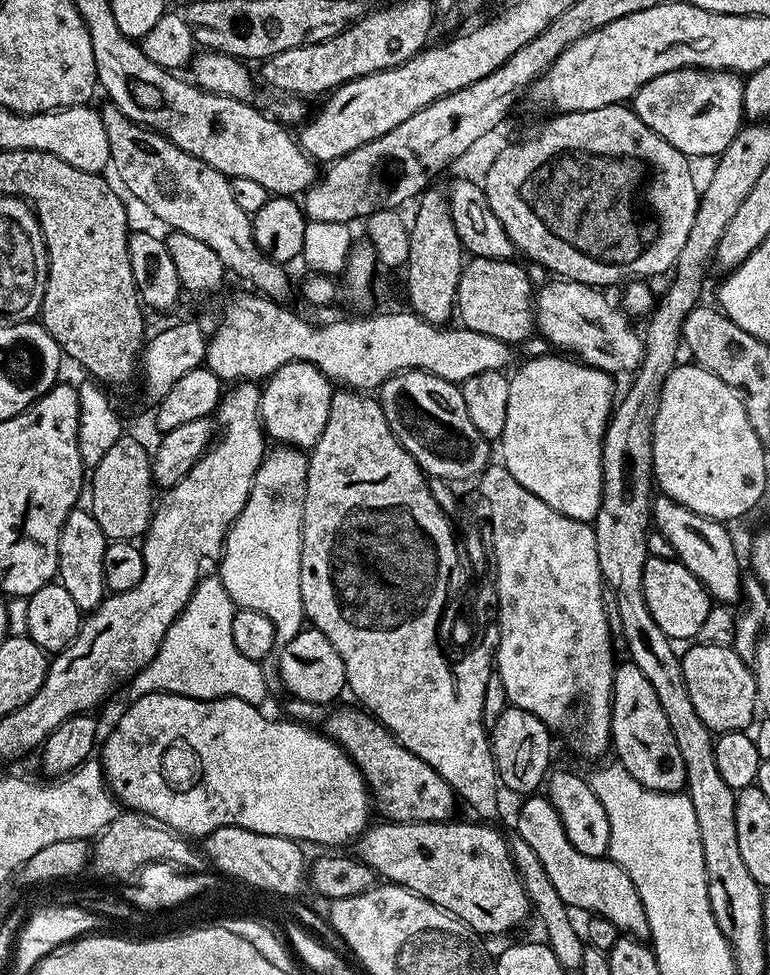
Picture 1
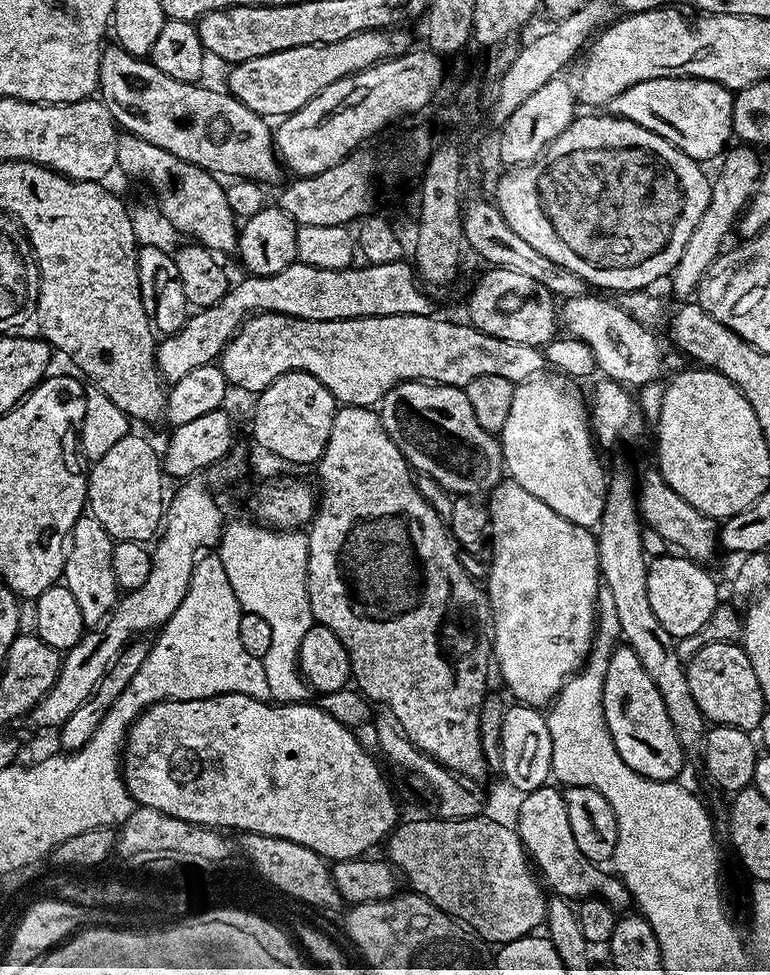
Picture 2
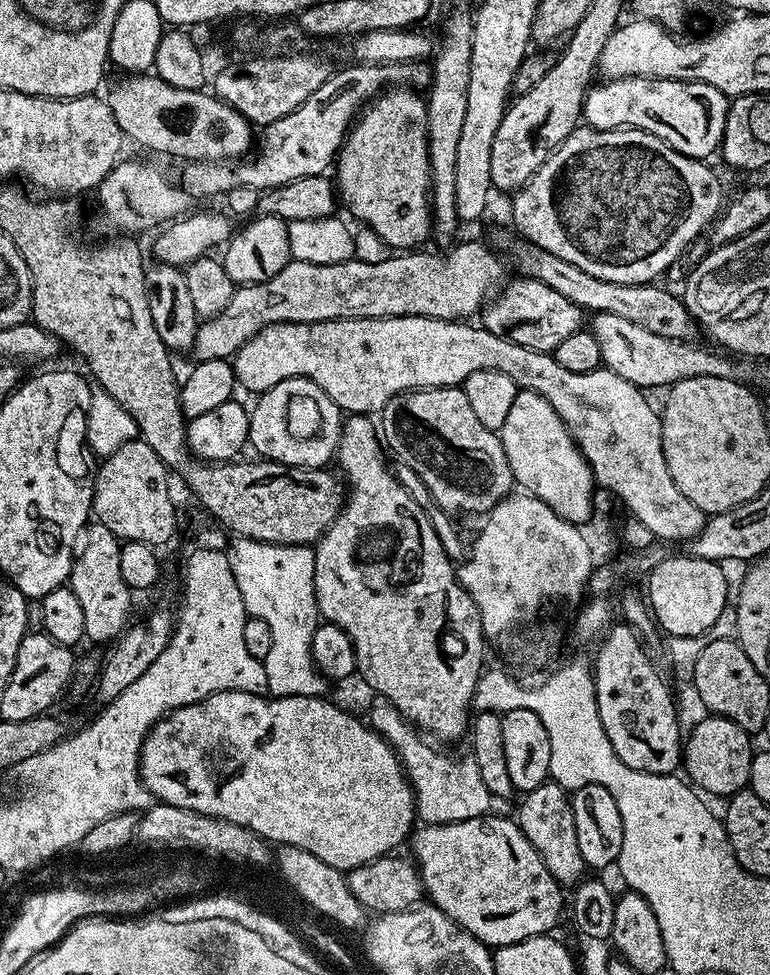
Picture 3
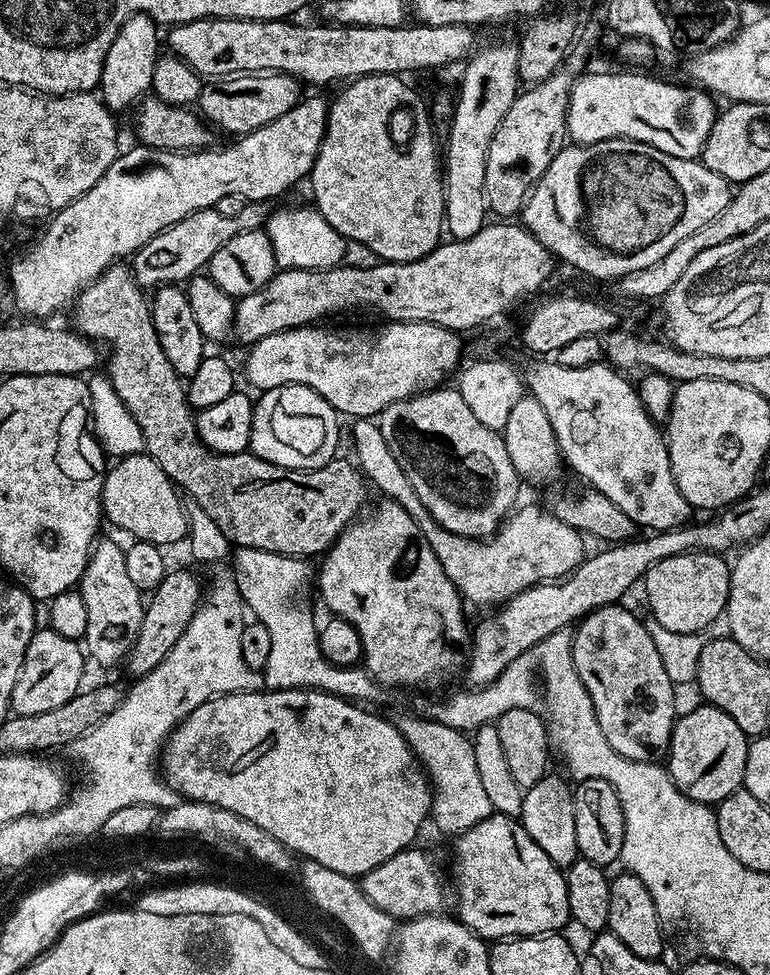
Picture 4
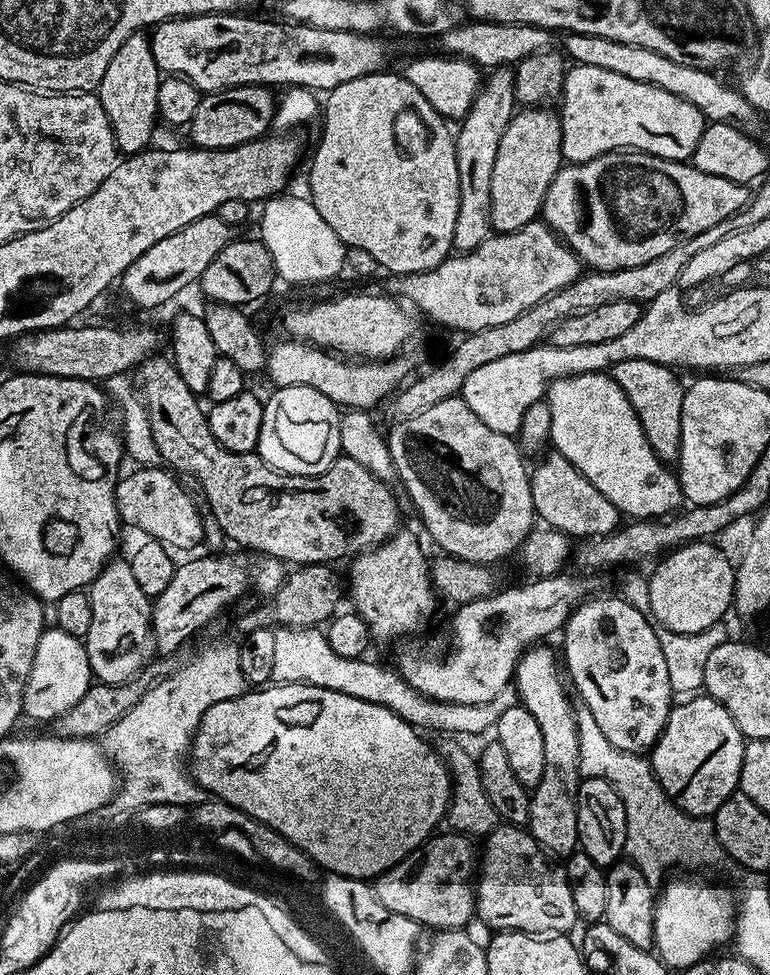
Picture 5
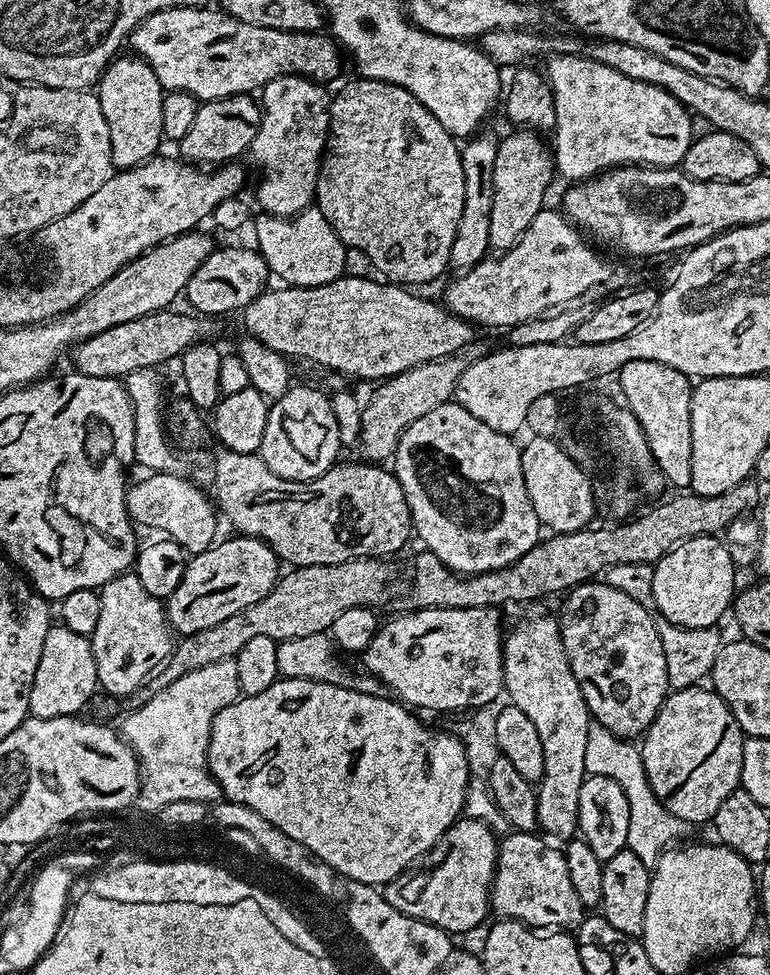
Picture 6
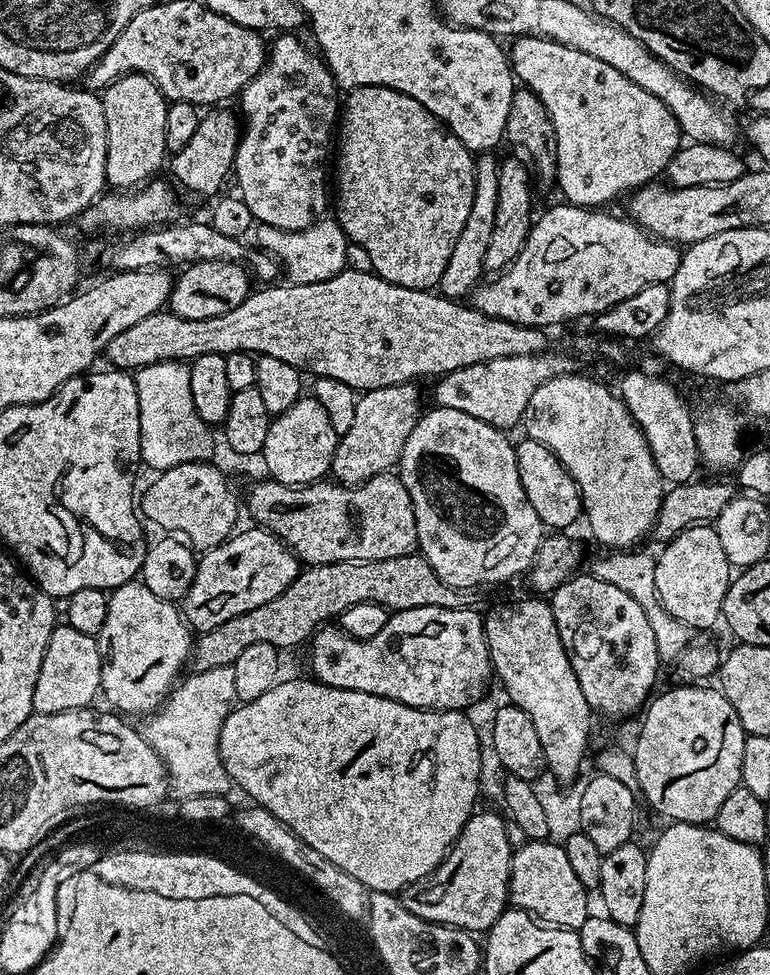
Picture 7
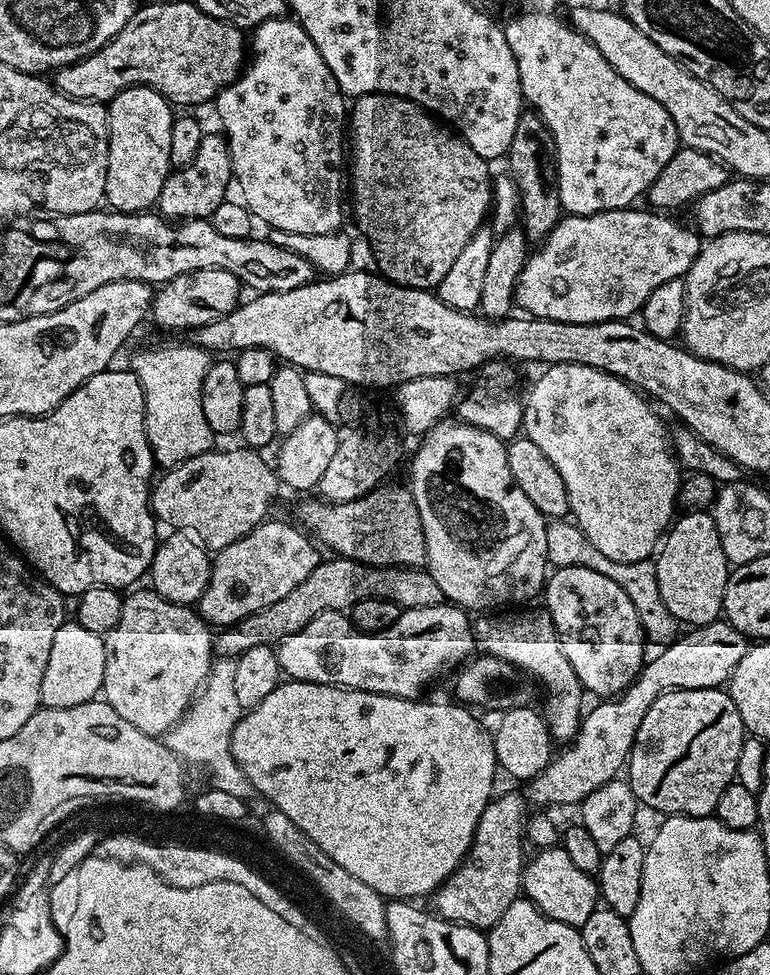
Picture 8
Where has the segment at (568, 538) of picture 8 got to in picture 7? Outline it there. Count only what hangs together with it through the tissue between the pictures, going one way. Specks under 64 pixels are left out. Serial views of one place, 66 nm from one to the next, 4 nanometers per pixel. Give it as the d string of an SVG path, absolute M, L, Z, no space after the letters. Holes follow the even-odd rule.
M620 550L608 557L596 561L591 573L598 579L610 582L612 586L625 590L634 602L637 602L645 611L646 618L649 619L650 626L653 627L654 640L657 643L659 658L663 663L677 661L685 649L694 640L694 630L684 622L679 622L664 606L658 598L657 583L655 581L655 571L657 569L656 559L652 554L646 552L636 552L640 550Z

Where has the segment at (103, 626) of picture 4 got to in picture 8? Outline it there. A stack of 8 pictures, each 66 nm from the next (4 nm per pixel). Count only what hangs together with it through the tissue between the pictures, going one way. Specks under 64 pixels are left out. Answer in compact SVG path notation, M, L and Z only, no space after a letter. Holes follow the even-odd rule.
M154 590L136 591L124 596L118 622L104 636L106 670L102 696L130 726L138 726L147 736L160 738L183 718L192 697L208 677L214 663L214 636L191 607L164 600Z

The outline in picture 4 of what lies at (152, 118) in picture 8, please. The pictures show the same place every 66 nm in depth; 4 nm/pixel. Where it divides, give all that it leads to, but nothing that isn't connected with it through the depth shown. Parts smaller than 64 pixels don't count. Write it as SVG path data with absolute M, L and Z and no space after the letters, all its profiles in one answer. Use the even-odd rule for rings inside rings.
M137 14L127 20L114 38L110 50L106 54L106 62L102 66L98 95L113 114L121 114L129 108L135 109L138 102L152 92L154 66L161 55L162 40L156 37L158 25L151 16Z

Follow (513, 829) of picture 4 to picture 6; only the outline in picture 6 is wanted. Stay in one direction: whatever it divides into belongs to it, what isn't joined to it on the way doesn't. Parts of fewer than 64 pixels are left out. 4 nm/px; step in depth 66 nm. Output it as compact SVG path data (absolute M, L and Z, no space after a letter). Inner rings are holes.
M512 830L499 841L496 877L492 879L491 911L497 917L518 920L533 930L564 930L569 927L567 924L579 925L586 909L578 894L574 894L563 851L559 847L551 848L547 839L539 838L544 839L535 831Z

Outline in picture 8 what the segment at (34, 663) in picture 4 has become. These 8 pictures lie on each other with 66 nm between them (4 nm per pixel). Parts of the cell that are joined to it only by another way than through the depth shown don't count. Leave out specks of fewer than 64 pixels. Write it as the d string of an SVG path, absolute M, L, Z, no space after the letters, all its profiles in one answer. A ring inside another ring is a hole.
M66 622L54 634L54 646L50 646L50 659L42 674L40 703L45 708L69 708L87 700L95 700L101 695L106 670L106 650L104 636L86 630L86 626Z

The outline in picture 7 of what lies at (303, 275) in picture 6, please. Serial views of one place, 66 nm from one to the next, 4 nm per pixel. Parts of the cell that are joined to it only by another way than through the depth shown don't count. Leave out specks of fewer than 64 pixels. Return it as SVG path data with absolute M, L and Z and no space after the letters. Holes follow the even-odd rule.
M319 219L300 231L284 231L269 224L259 223L254 230L255 243L280 261L281 269L291 284L313 284L328 281L345 271L349 241L334 220Z

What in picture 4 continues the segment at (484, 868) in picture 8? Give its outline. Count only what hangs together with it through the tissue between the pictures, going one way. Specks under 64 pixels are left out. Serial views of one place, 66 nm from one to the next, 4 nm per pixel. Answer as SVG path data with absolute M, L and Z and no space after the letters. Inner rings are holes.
M419 846L404 848L394 854L394 858L386 858L386 862L374 866L374 870L359 877L358 883L362 894L396 922L443 913L448 896L450 900L450 888L449 885L448 888L444 885L444 872L440 869L439 862Z

